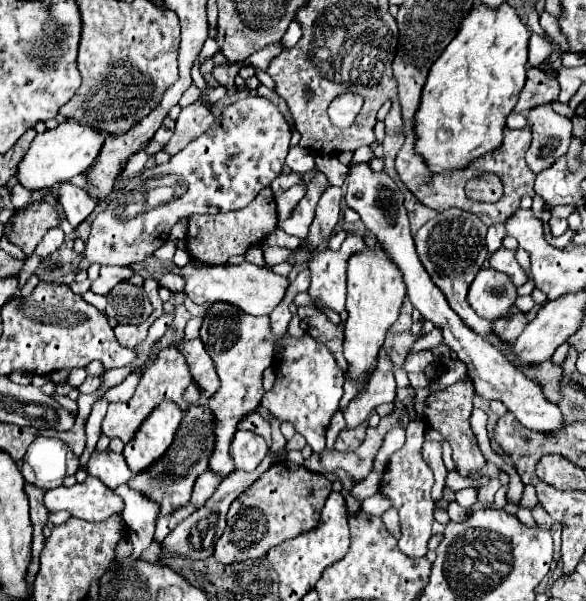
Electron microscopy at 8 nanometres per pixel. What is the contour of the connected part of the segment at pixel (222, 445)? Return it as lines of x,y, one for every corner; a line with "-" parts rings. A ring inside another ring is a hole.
213,303
203,315
203,327
201,327
201,341
205,343
207,353
215,361
221,387
209,401
209,409
215,413
217,421
217,443
215,443
215,453
211,455
211,465
209,469
219,473
219,475
229,475
235,467
231,465
229,457
229,443
233,433
237,431
237,423
255,411
263,397
263,387
261,387
261,377
263,371
273,363
273,345
275,345
275,335
271,331
271,321
269,317
253,317
243,313
239,307
231,303

